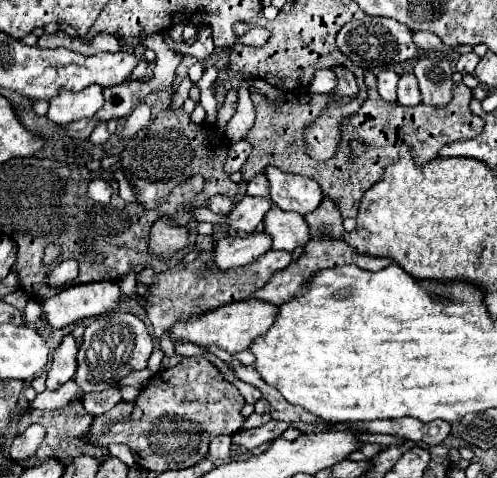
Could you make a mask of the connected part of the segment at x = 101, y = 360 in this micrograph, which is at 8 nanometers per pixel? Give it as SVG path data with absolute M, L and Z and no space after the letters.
M128 312L98 316L84 332L84 342L78 350L78 370L74 374L74 382L84 392L102 392L118 386L118 380L122 380L122 376L146 368L152 348L152 336L148 334L144 322L138 316Z

